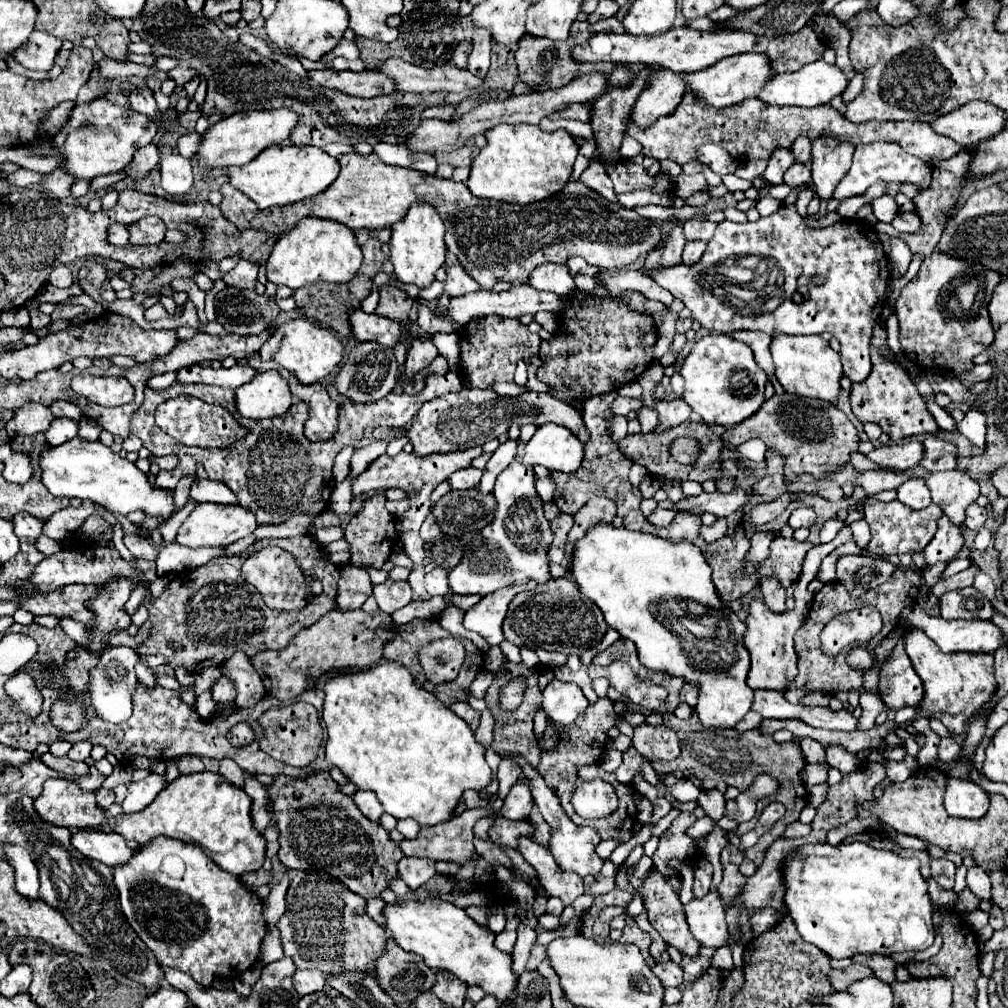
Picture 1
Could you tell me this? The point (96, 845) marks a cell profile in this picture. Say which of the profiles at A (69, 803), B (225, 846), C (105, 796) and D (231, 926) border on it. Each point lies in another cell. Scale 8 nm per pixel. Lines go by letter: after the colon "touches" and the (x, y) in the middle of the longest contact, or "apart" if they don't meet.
A: touches (88, 828)
B: touches (119, 834)
C: apart
D: touches (126, 860)

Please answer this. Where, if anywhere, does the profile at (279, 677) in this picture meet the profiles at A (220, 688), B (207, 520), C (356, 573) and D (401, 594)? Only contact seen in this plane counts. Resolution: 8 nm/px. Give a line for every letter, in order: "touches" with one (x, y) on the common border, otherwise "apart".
A: apart
B: apart
C: touches (348, 610)
D: touches (385, 612)

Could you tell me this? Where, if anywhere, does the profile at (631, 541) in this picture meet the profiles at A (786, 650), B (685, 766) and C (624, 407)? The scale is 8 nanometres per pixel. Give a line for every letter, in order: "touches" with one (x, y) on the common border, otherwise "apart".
A: touches (749, 658)
B: touches (710, 727)
C: apart

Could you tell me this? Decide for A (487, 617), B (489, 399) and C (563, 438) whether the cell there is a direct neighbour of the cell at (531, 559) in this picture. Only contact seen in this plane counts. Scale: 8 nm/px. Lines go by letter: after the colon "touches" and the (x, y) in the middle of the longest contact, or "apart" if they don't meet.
A: touches (490, 592)
B: touches (530, 423)
C: touches (524, 450)

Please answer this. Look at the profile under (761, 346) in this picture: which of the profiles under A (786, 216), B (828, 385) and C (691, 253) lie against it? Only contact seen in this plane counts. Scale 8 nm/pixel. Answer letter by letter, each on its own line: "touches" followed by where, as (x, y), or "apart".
A: touches (752, 330)
B: touches (772, 356)
C: apart

